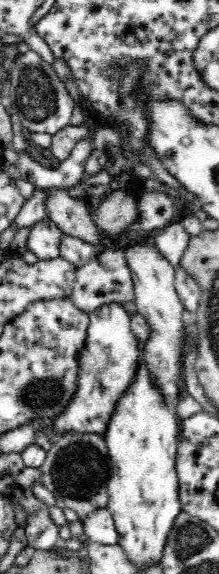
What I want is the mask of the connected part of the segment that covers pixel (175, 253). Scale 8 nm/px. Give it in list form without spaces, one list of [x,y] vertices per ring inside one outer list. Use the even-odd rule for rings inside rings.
[[[177,221],[168,224],[160,233],[154,235],[154,245],[158,248],[160,255],[176,268],[184,250],[188,247],[190,238],[184,226]]]

